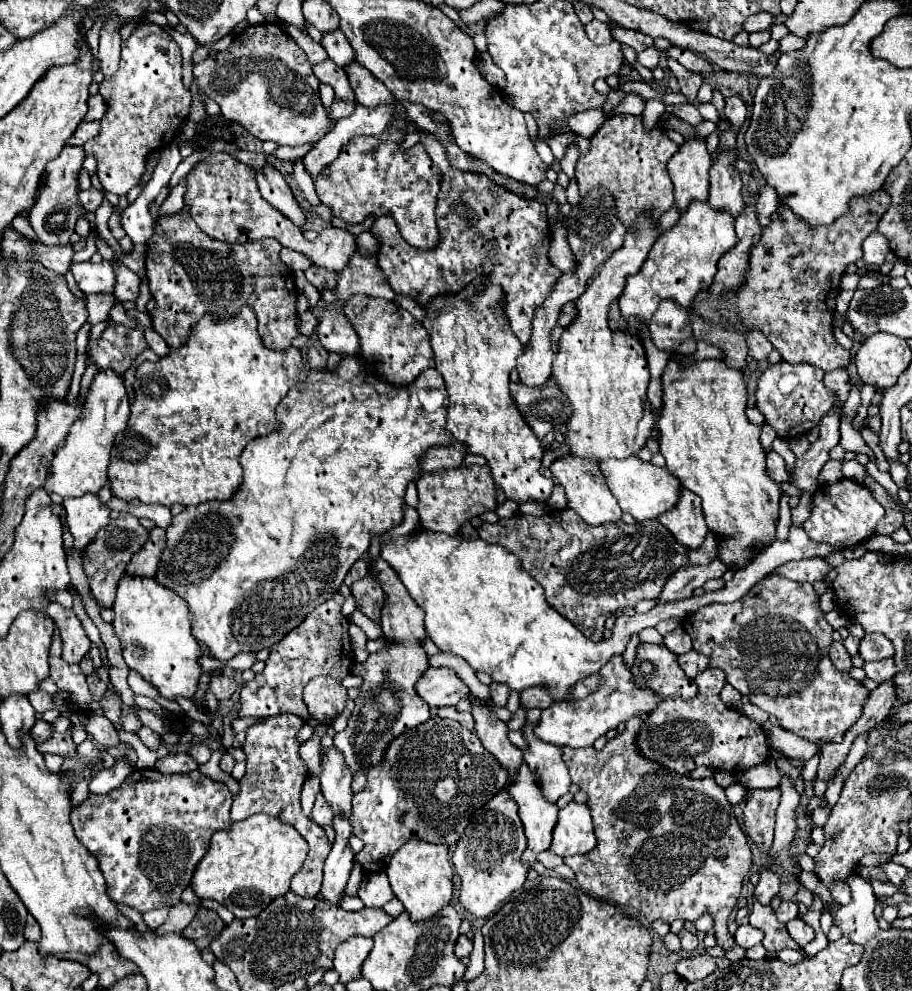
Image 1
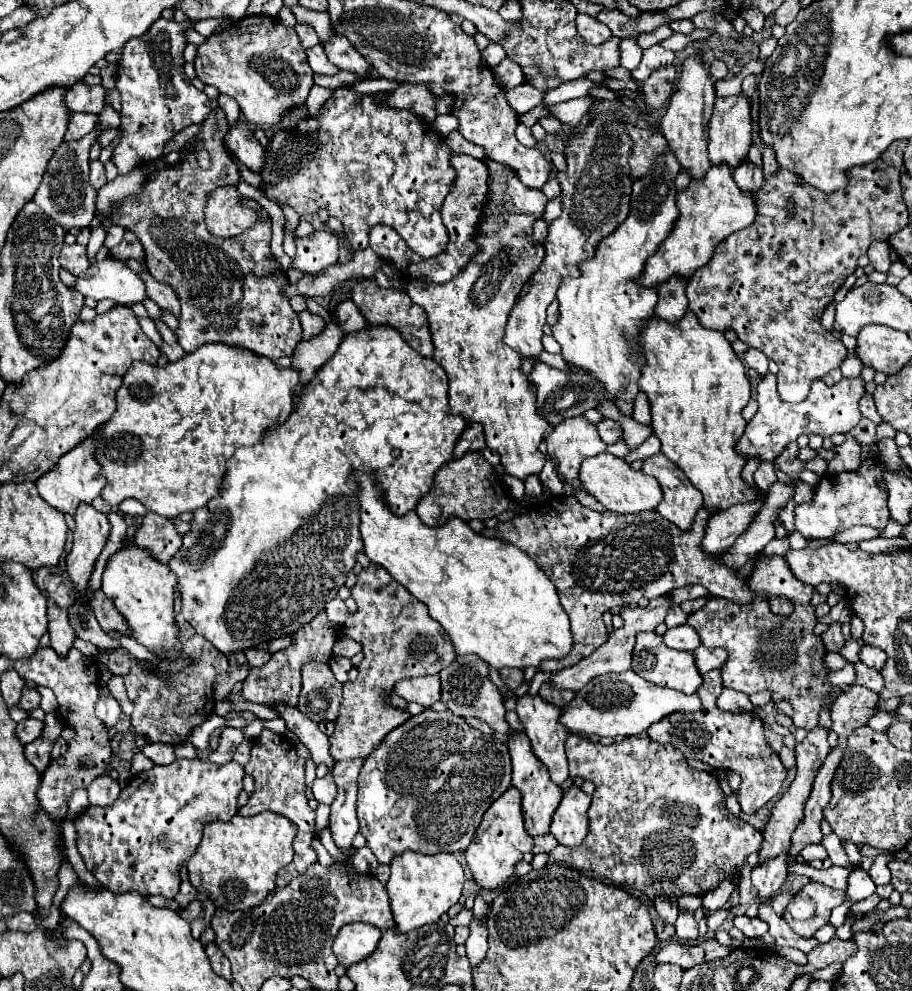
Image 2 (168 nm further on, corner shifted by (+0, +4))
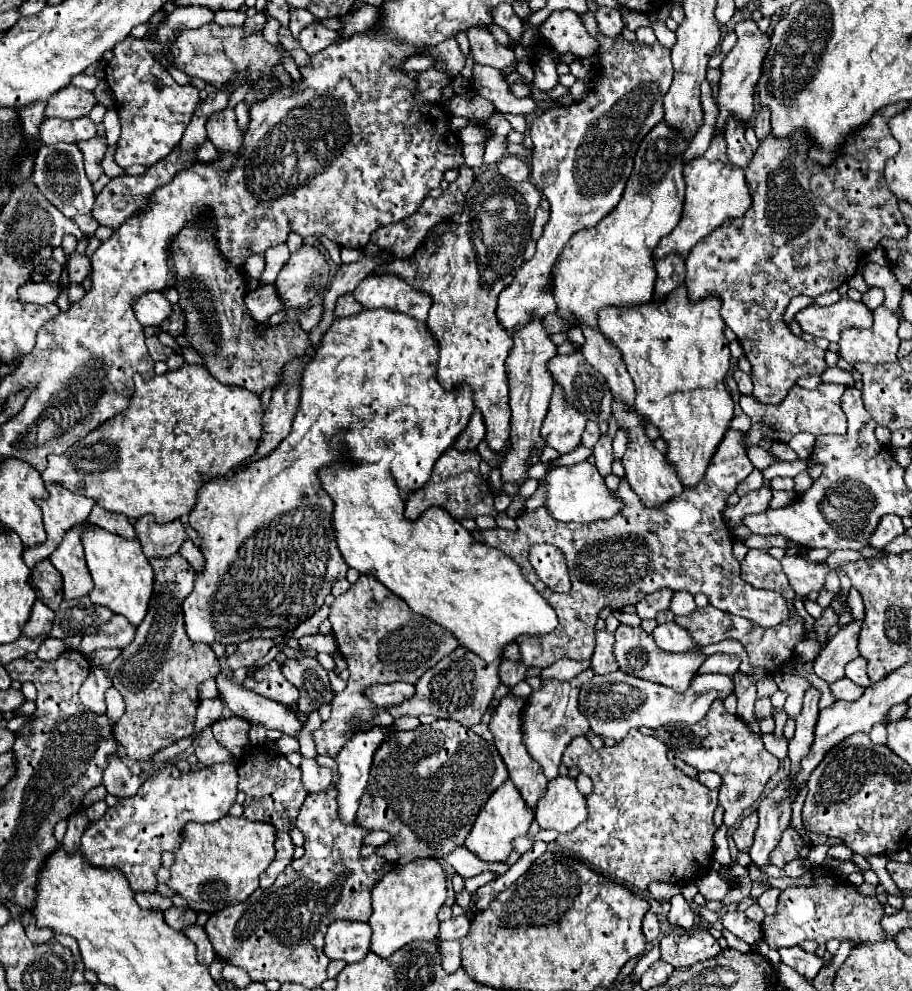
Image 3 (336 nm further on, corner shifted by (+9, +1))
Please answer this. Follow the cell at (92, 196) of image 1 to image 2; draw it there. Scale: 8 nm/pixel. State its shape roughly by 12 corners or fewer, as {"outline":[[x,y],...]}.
{"outline":[[91,161],[91,183],[101,189],[107,183],[105,167]]}

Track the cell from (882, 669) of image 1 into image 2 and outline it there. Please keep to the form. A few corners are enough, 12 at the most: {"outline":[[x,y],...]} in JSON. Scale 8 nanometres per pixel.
{"outline":[[861,661],[855,663],[855,683],[881,693],[883,677]]}

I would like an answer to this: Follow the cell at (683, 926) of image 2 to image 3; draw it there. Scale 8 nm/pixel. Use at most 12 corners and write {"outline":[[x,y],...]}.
{"outline":[[682,894],[670,900],[670,924],[690,930],[694,916]]}

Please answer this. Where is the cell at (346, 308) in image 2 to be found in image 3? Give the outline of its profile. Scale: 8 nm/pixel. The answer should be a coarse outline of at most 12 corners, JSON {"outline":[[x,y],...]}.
{"outline":[[352,294],[336,302],[334,316],[348,318],[362,312]]}

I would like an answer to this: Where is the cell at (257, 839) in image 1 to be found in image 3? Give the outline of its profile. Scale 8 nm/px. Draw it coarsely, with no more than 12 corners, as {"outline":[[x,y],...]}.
{"outline":[[186,824],[168,886],[196,912],[244,902],[276,828]]}

